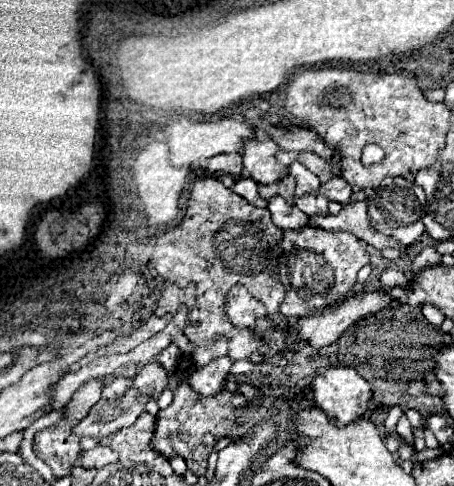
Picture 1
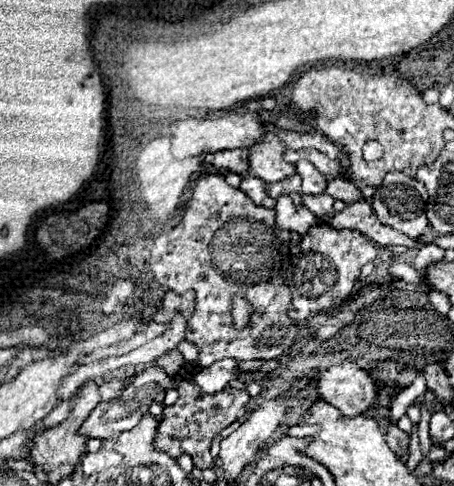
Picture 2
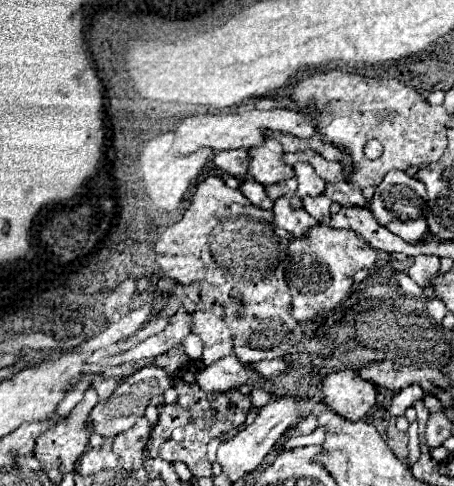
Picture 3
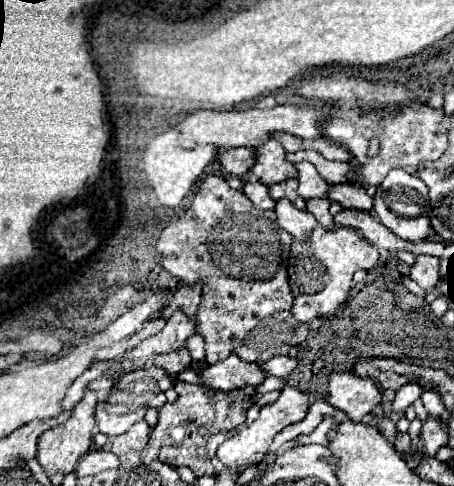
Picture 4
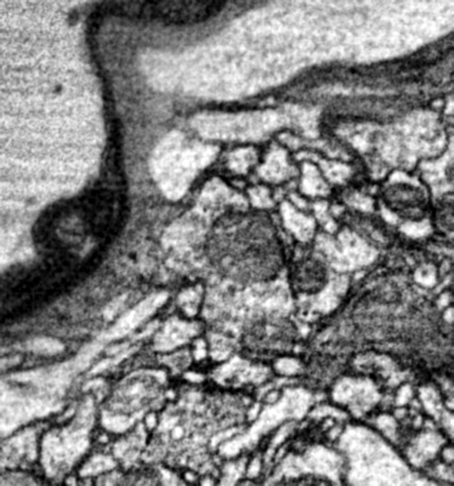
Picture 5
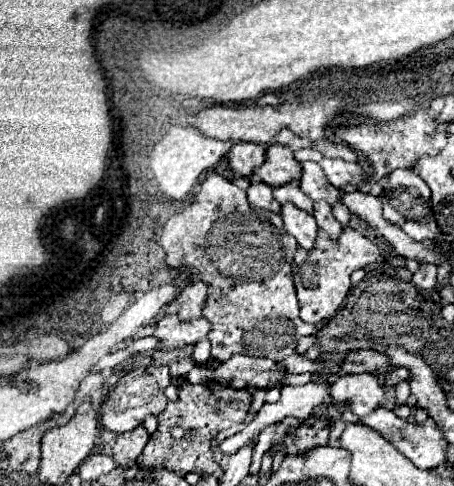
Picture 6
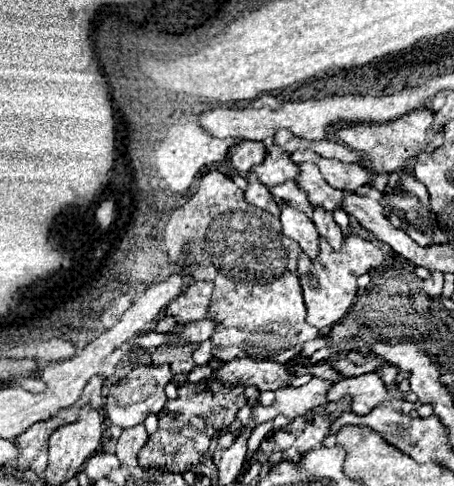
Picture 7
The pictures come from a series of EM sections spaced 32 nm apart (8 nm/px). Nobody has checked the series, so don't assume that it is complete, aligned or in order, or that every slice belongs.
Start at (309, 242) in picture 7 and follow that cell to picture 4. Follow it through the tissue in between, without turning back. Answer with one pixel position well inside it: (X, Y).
(301, 224)

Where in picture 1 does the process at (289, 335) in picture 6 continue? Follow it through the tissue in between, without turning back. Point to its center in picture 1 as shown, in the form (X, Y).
(225, 242)

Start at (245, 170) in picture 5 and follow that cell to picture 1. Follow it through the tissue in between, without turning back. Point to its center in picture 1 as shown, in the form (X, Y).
(231, 164)

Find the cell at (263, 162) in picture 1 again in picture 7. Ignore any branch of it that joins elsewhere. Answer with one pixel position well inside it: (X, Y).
(278, 168)

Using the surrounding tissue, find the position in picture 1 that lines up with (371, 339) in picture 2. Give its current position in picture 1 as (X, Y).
(367, 345)

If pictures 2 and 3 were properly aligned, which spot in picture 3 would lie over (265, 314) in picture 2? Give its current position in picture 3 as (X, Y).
(264, 309)

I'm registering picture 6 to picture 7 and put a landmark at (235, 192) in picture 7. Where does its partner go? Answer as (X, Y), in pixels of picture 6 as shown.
(238, 194)

